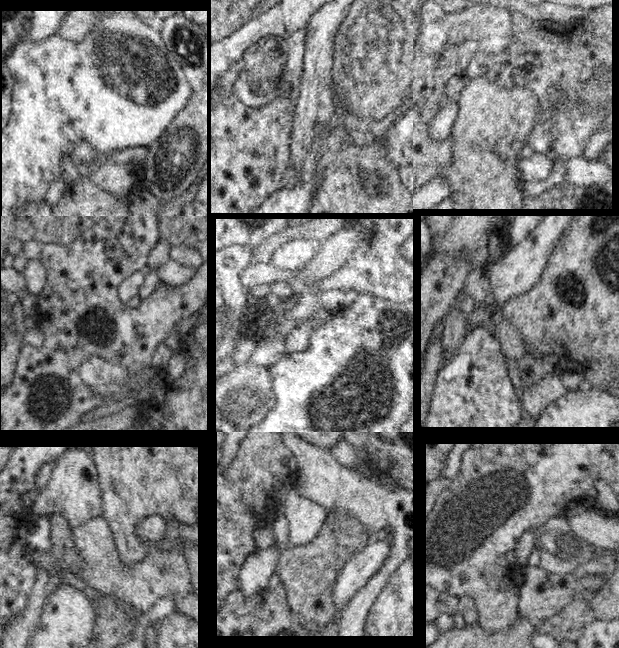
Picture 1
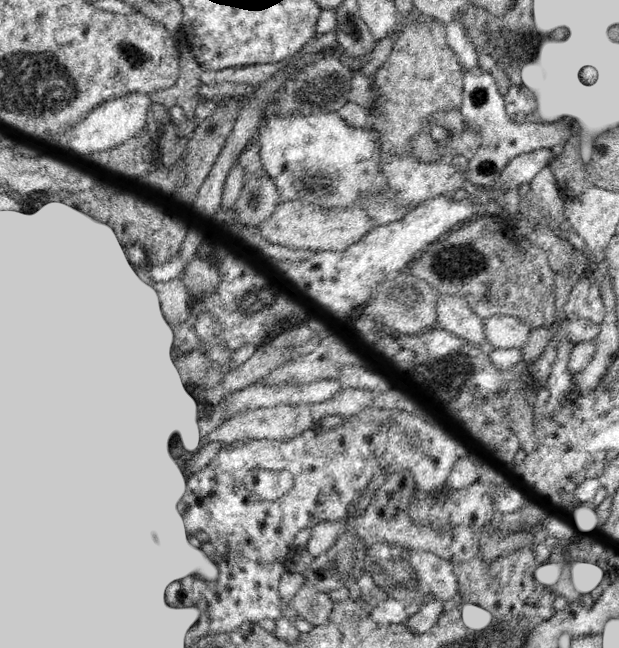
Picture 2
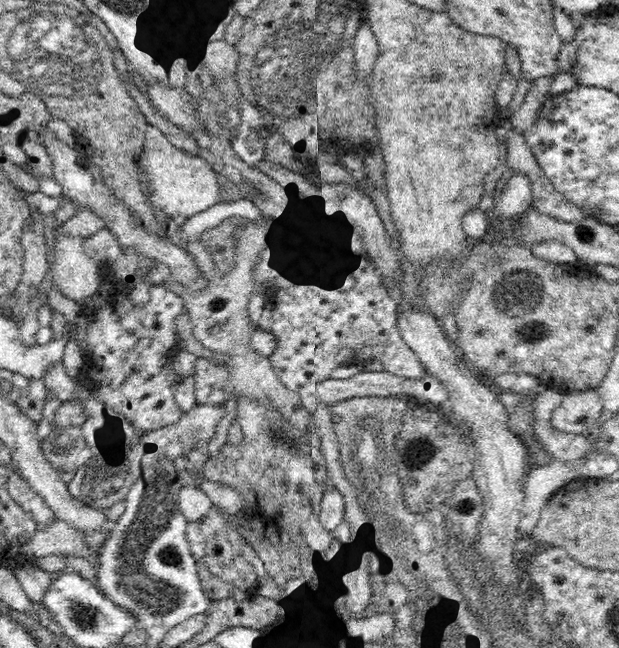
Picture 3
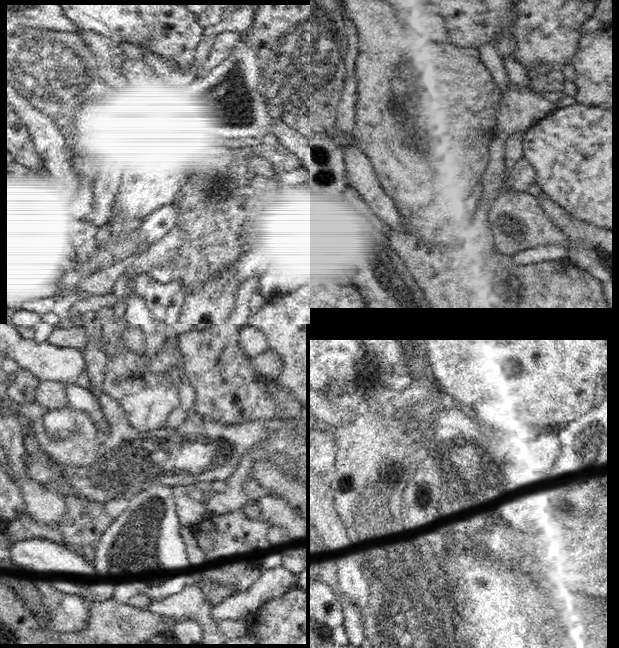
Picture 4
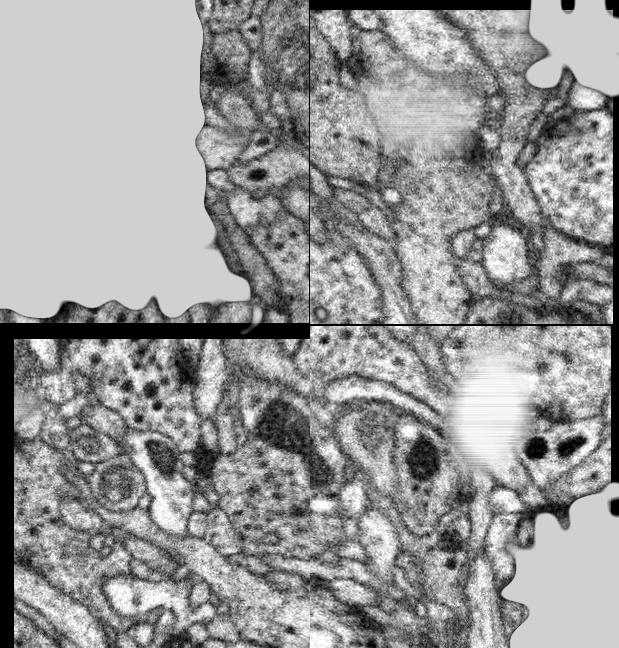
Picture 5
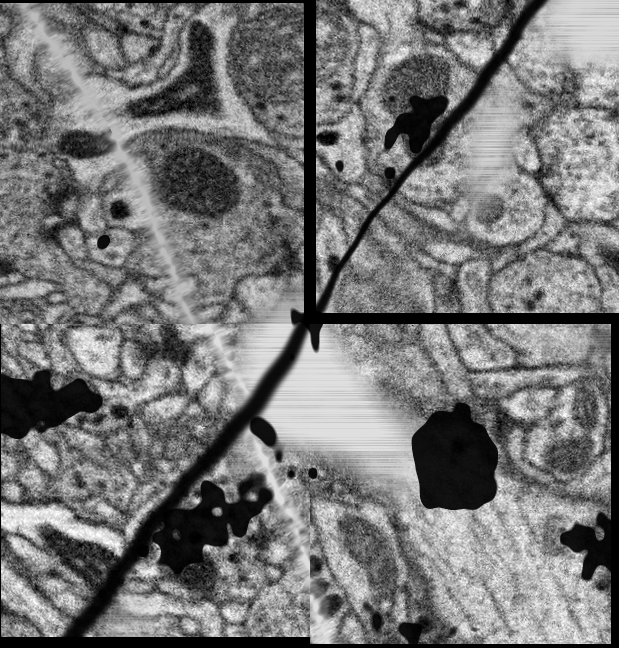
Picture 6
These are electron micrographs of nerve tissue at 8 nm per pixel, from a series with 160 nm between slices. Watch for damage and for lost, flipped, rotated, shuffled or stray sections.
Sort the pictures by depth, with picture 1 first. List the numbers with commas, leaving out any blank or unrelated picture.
1, 2, 5, 3, 4, 6

